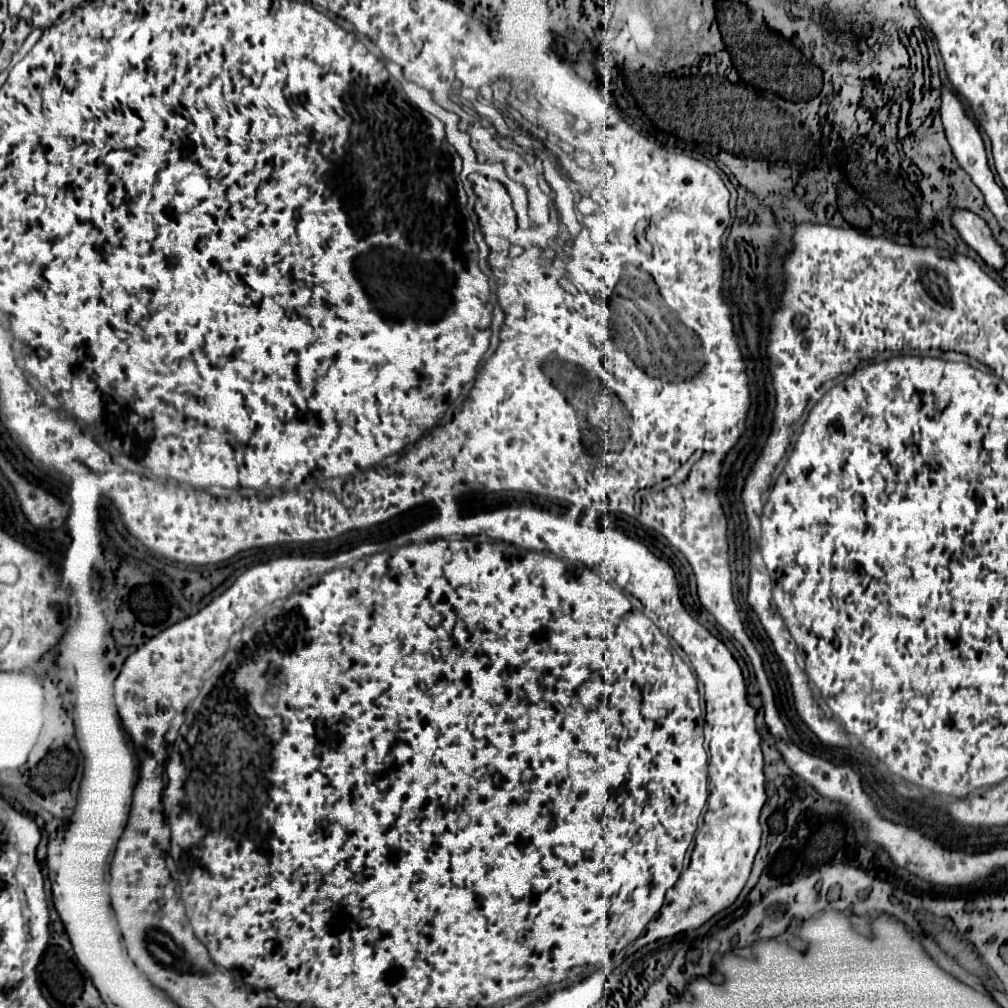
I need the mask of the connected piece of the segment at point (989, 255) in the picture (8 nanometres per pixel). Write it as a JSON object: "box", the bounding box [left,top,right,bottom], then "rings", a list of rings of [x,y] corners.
{"box":[951,209,1005,269],"rings":[[[953,209],[951,225],[959,231],[963,241],[983,257],[987,265],[991,265],[993,269],[1003,269],[1005,265],[1003,249],[997,245],[997,241],[991,235],[991,229],[981,217],[977,217],[971,211]]]}

